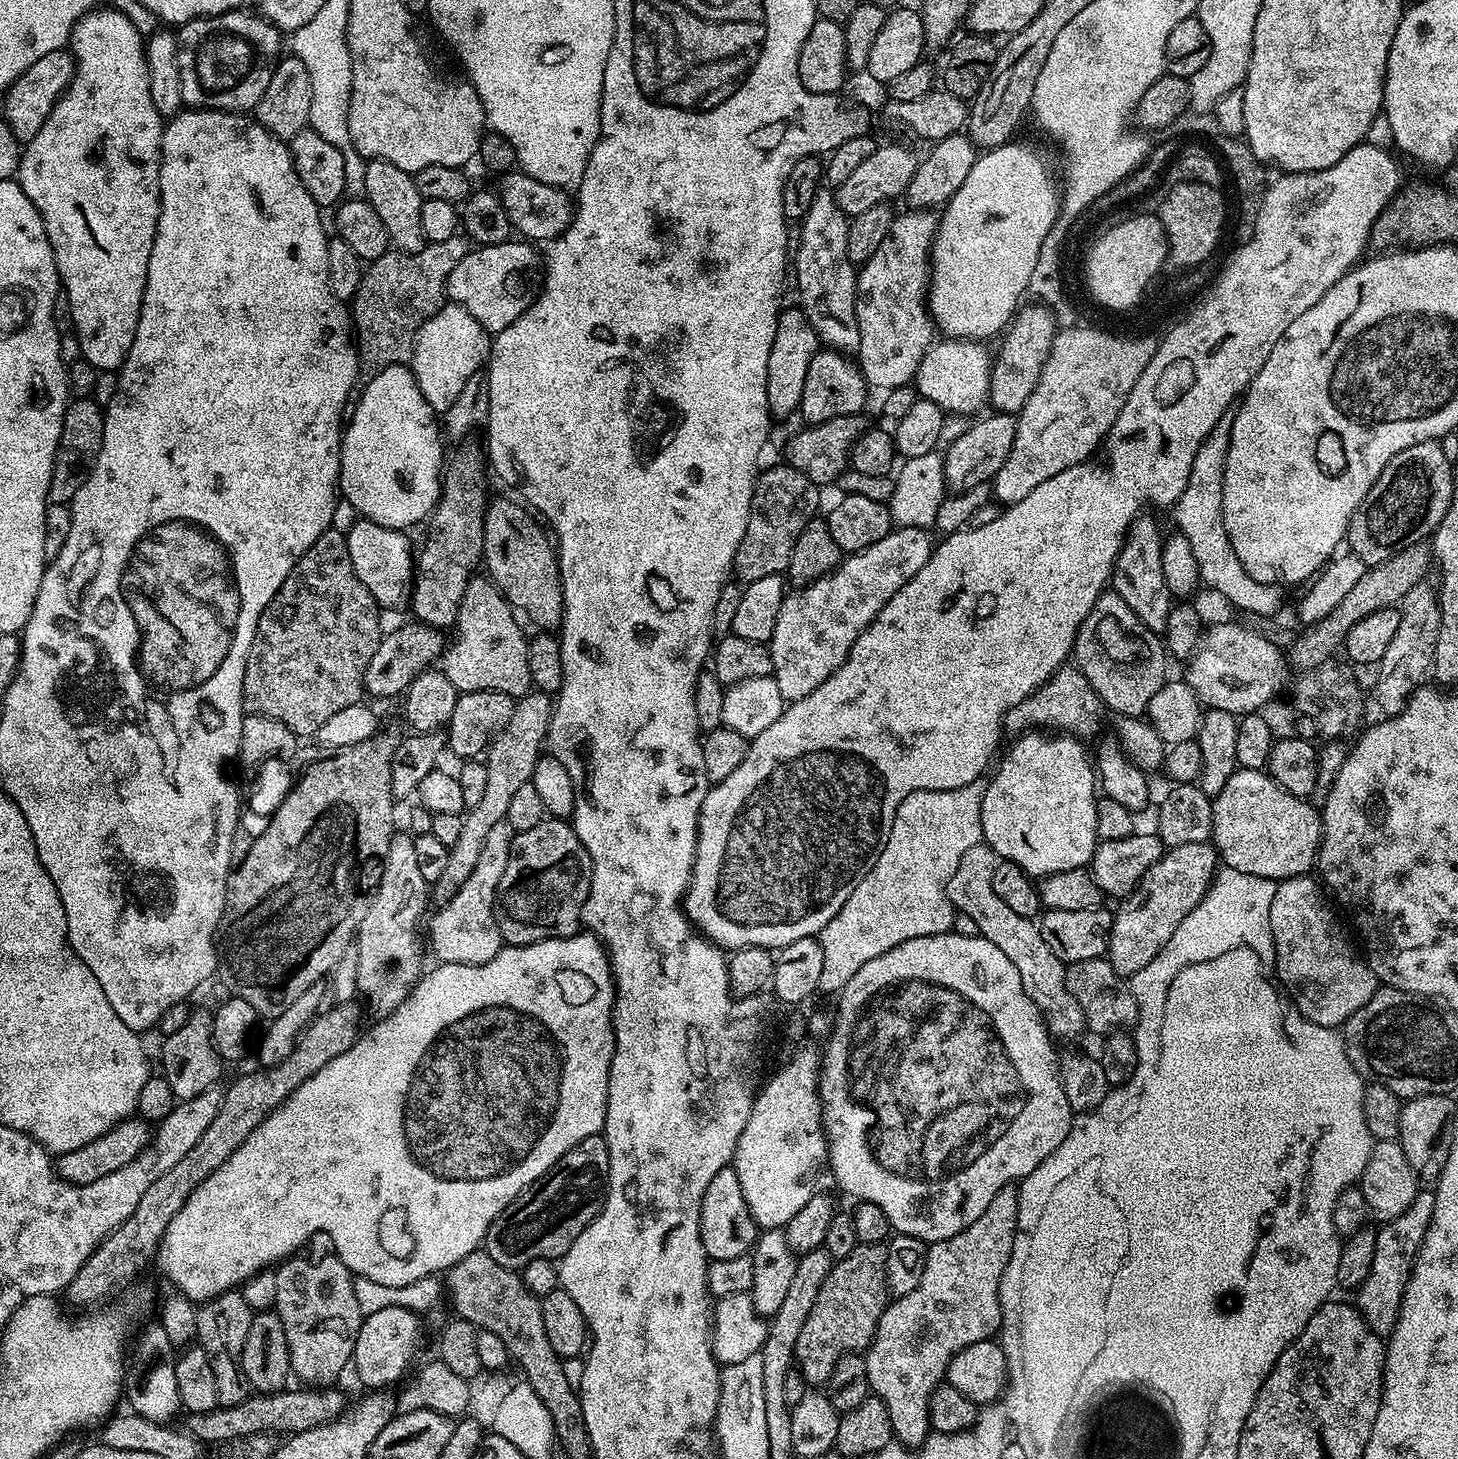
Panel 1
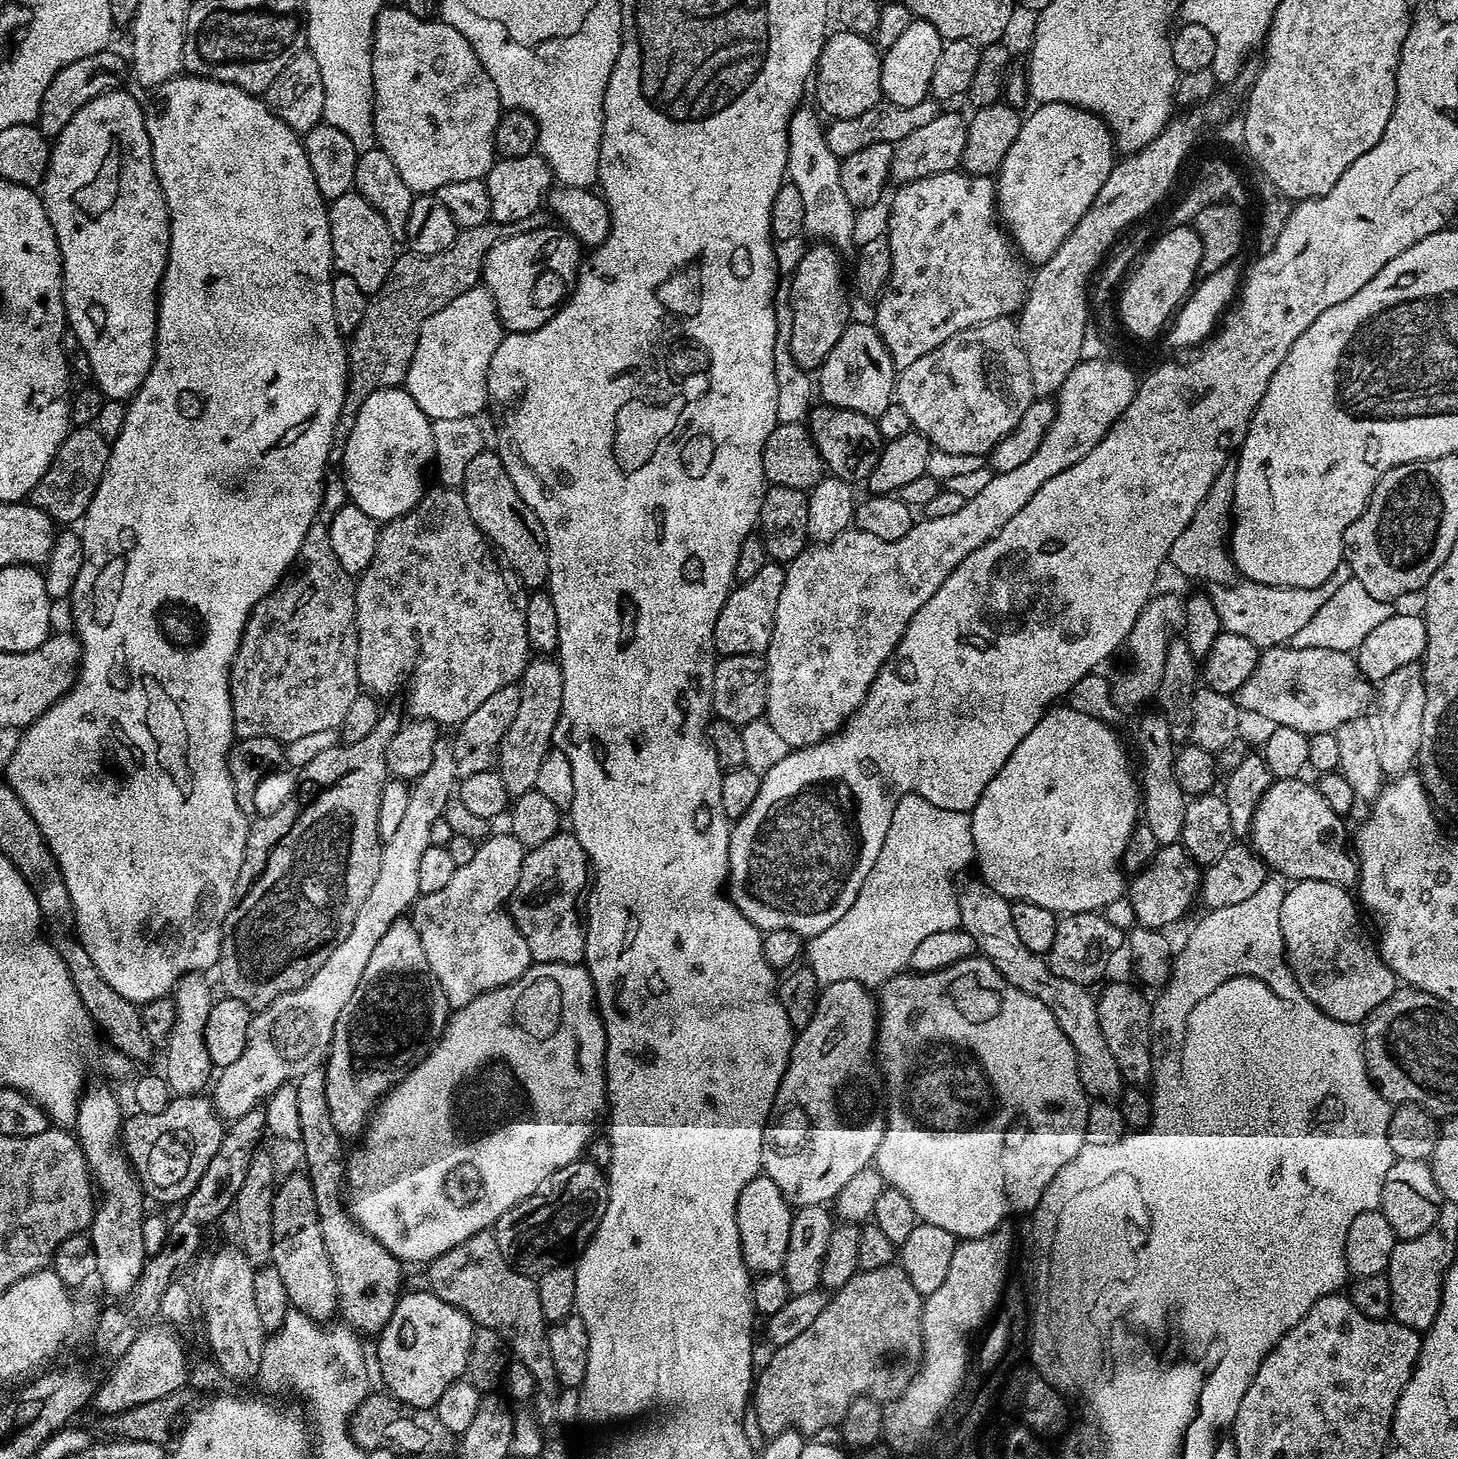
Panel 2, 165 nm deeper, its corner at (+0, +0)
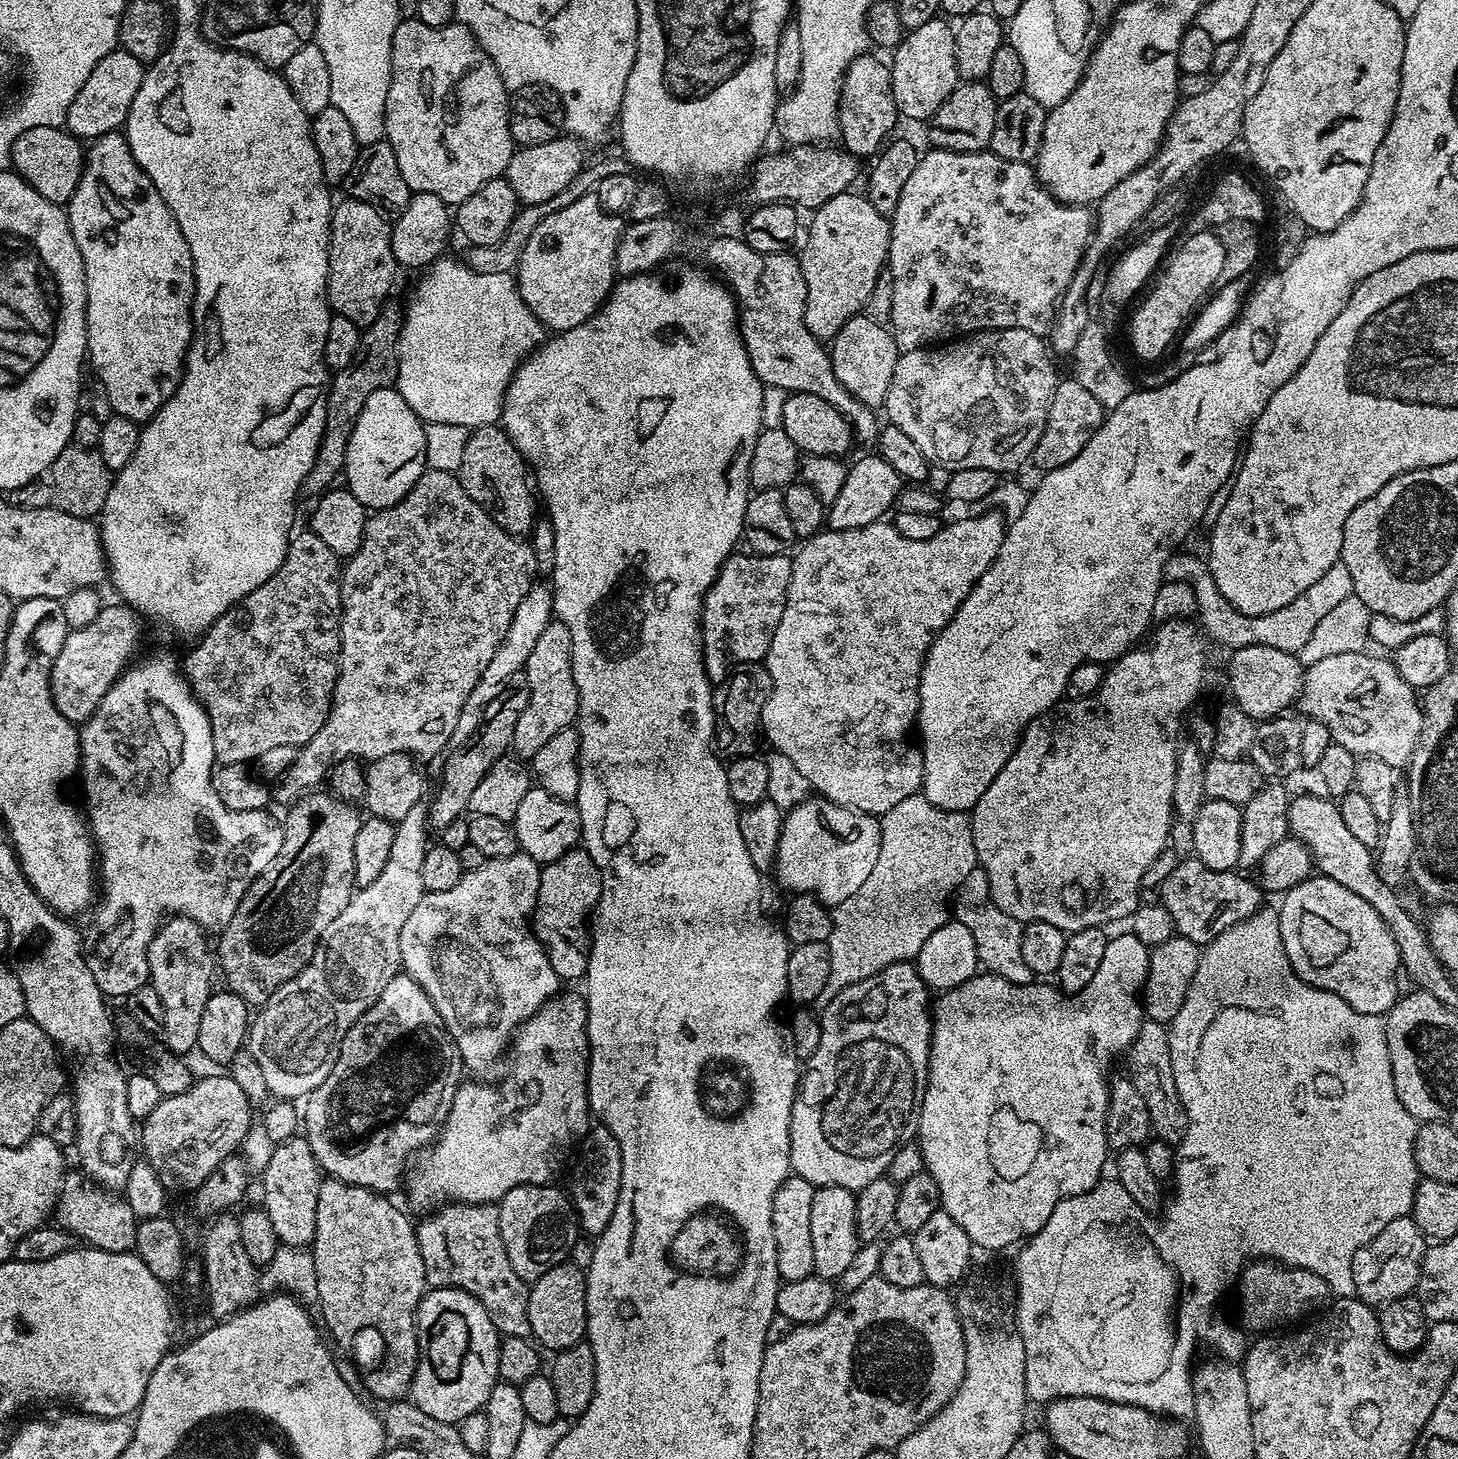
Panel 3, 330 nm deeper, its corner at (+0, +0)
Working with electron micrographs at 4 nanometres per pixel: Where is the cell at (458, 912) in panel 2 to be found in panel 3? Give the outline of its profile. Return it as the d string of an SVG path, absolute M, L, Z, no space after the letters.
M519 850L502 858L485 859L478 870L465 872L458 886L425 892L402 928L403 971L426 990L438 1014L442 1014L442 1022L456 1040L469 1073L490 1071L500 1055L509 1051L510 1041L520 1025L561 991L561 978L554 974L554 966L550 966L550 958L530 923L532 911L536 909L541 867Z

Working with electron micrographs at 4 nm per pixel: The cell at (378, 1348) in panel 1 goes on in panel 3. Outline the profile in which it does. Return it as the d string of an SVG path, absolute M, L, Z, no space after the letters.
M432 1288L425 1291L419 1306L416 1307L418 1358L410 1389L412 1403L418 1406L418 1410L430 1414L430 1418L438 1418L438 1422L455 1425L459 1425L466 1418L466 1414L481 1411L490 1398L490 1390L494 1390L500 1380L498 1350L501 1339L482 1302L475 1300L469 1292L460 1288Z

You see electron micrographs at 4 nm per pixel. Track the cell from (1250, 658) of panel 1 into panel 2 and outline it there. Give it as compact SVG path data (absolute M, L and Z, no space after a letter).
M1281 646L1261 651L1250 678L1242 682L1242 686L1234 693L1234 699L1245 713L1253 712L1254 715L1269 720L1269 725L1290 726L1290 730L1298 730L1309 737L1319 732L1335 732L1338 726L1365 715L1369 711L1368 704L1370 708L1373 703L1374 688L1360 672L1352 652L1312 648L1292 649L1289 646Z

